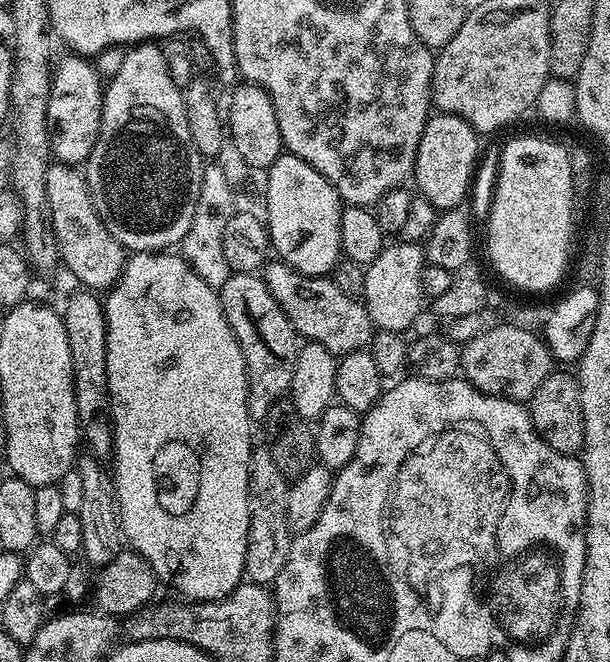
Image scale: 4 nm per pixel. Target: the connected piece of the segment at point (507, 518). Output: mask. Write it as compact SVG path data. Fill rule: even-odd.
M400 378L395 381L392 389L381 391L378 402L369 412L363 413L360 421L360 437L358 450L354 450L354 458L346 462L344 468L335 473L330 490L330 498L322 510L324 520L319 524L336 524L336 520L328 520L328 516L336 516L340 512L340 504L348 504L348 500L368 500L372 492L380 492L380 496L390 496L393 483L402 462L419 444L424 444L437 432L445 432L447 428L457 426L475 426L482 430L489 444L503 462L512 490L508 497L508 505L504 507L502 518L496 531L496 547L502 553L516 558L537 546L551 550L558 557L558 564L566 564L566 572L574 574L582 560L582 544L586 544L584 529L588 519L588 479L584 473L583 463L576 456L567 456L554 450L536 433L534 422L530 418L527 407L519 400L507 400L501 396L487 396L479 392L473 384L463 378L450 380L426 380ZM344 488L344 500L336 496Z

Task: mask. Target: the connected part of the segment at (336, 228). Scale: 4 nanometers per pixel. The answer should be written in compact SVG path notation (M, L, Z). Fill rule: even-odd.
M281 154L268 171L268 213L266 227L268 239L281 261L307 276L327 277L336 261L341 259L340 250L340 209L342 201L334 186L314 166L302 162L302 158L291 154Z

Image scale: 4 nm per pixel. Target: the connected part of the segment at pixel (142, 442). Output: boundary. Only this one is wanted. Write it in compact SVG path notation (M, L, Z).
M172 250L162 252L134 252L125 259L122 274L103 297L106 318L106 378L108 379L108 407L112 414L112 455L110 480L114 485L122 536L142 559L152 567L157 581L173 584L181 597L192 602L226 598L245 579L246 542L250 530L248 505L248 463L252 457L253 421L248 415L248 375L238 338L230 330L220 305L220 293L211 288L193 270L184 257Z

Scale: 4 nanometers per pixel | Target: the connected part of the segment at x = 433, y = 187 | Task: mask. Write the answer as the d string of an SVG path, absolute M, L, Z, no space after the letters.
M440 112L429 115L412 167L415 191L425 196L438 210L461 207L469 199L472 177L476 175L476 165L482 155L480 140L477 132L454 114Z

